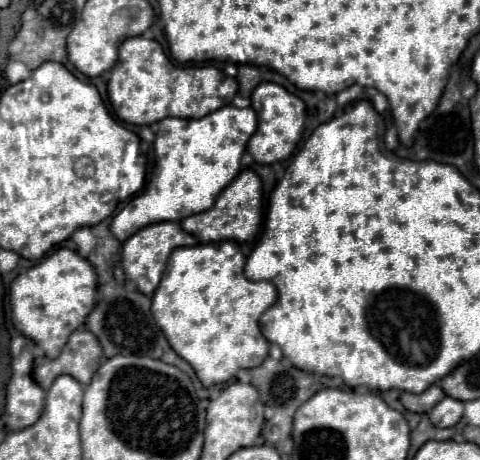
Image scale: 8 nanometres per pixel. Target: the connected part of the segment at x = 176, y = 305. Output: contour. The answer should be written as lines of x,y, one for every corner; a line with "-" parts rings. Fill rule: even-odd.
236,241
178,247
170,255
166,273
152,297
152,315
156,325
164,331
170,347
192,365
204,387
226,383
240,369
260,367
268,357
270,343
262,337
258,319
270,305
274,305
278,291
270,281
246,279
244,265
246,265
246,257

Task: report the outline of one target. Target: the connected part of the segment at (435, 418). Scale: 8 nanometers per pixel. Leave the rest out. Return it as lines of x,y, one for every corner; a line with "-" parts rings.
444,397
438,405
434,405
434,409
428,413
430,423
434,427
446,429
446,427
454,427
464,415
464,403
462,401
454,401
452,397

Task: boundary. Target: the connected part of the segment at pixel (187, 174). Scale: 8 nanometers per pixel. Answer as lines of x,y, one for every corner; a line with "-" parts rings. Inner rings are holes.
226,105
200,119
178,119
166,117
158,123
154,141
156,167
152,179
144,191
134,195
128,205
112,219
110,231
118,241
126,241
138,229
162,223
182,221
190,215
204,213
214,205
218,193
234,181
240,173
240,159
246,151
248,139
256,133
256,113
252,107
238,109

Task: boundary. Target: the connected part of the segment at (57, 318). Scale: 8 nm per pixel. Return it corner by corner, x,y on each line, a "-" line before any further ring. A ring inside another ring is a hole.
66,247
56,249
38,265
20,273
10,285
10,307
14,327
32,339
48,359
56,359
70,333
80,329
94,309
96,271
76,251

